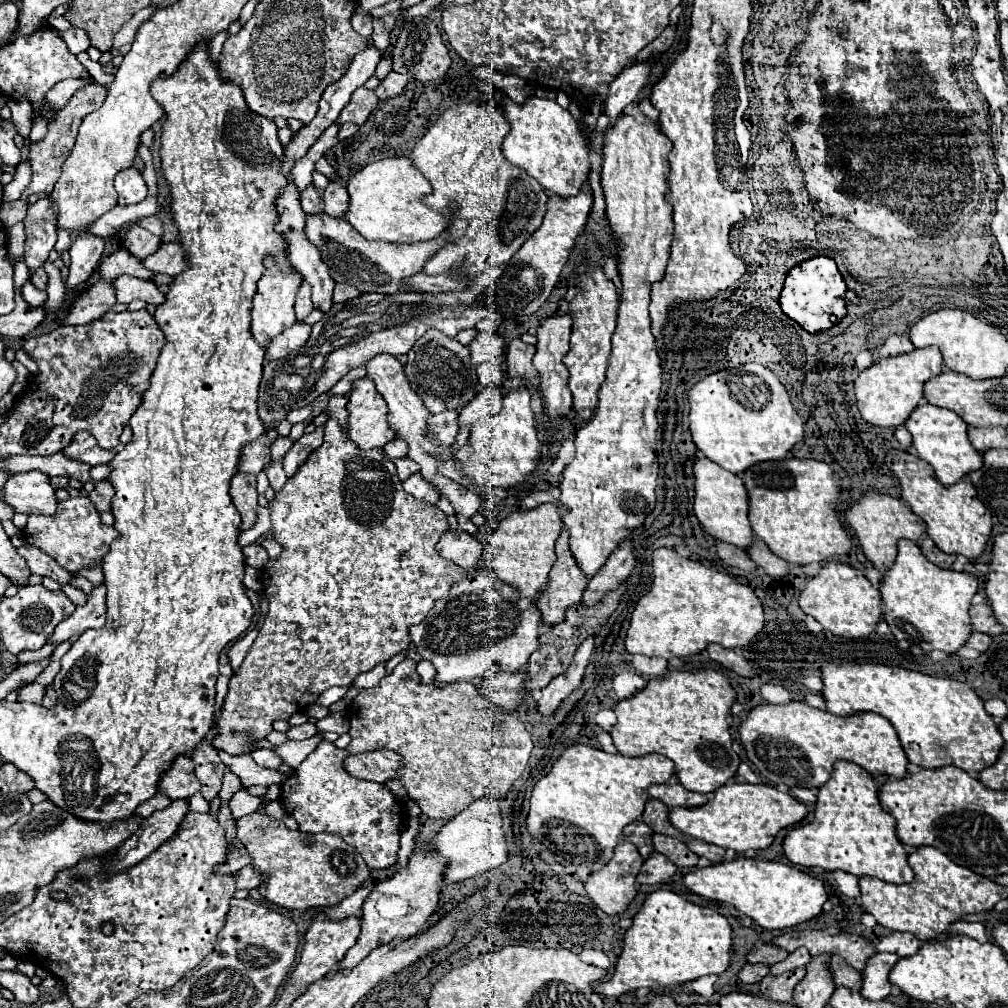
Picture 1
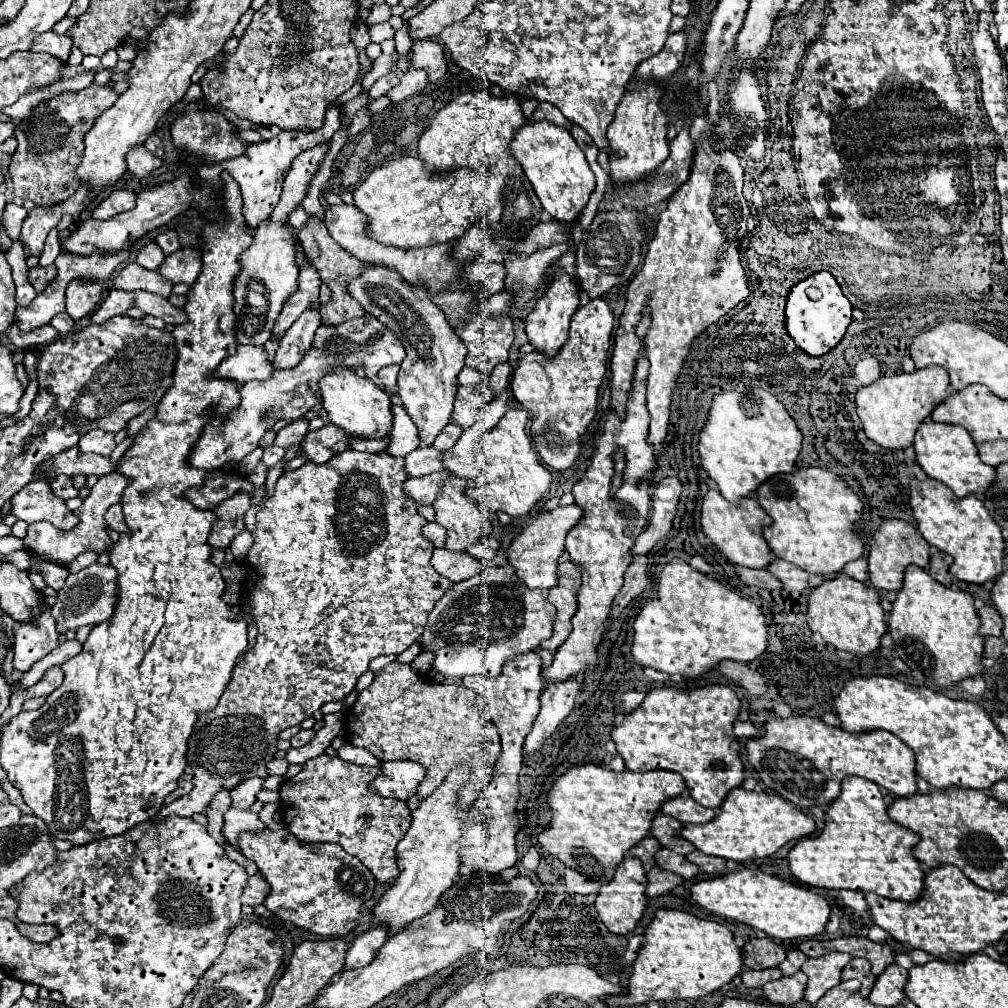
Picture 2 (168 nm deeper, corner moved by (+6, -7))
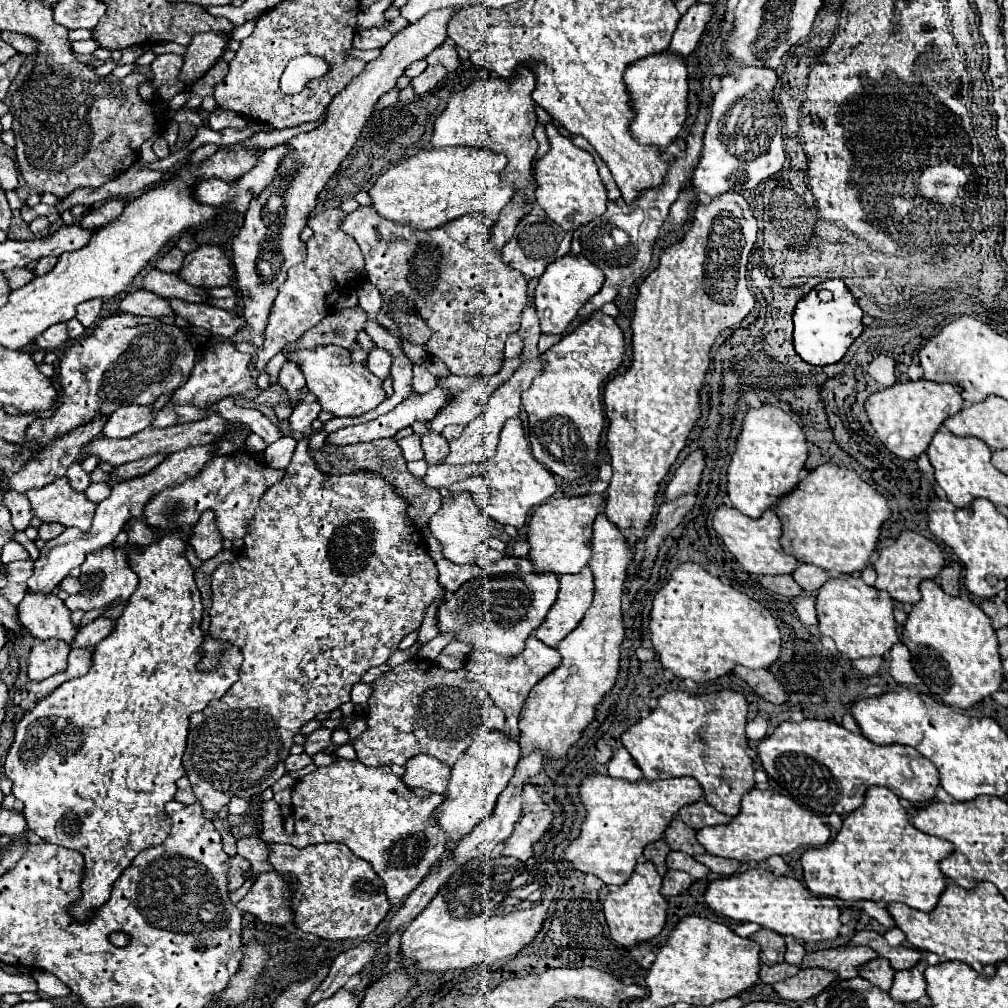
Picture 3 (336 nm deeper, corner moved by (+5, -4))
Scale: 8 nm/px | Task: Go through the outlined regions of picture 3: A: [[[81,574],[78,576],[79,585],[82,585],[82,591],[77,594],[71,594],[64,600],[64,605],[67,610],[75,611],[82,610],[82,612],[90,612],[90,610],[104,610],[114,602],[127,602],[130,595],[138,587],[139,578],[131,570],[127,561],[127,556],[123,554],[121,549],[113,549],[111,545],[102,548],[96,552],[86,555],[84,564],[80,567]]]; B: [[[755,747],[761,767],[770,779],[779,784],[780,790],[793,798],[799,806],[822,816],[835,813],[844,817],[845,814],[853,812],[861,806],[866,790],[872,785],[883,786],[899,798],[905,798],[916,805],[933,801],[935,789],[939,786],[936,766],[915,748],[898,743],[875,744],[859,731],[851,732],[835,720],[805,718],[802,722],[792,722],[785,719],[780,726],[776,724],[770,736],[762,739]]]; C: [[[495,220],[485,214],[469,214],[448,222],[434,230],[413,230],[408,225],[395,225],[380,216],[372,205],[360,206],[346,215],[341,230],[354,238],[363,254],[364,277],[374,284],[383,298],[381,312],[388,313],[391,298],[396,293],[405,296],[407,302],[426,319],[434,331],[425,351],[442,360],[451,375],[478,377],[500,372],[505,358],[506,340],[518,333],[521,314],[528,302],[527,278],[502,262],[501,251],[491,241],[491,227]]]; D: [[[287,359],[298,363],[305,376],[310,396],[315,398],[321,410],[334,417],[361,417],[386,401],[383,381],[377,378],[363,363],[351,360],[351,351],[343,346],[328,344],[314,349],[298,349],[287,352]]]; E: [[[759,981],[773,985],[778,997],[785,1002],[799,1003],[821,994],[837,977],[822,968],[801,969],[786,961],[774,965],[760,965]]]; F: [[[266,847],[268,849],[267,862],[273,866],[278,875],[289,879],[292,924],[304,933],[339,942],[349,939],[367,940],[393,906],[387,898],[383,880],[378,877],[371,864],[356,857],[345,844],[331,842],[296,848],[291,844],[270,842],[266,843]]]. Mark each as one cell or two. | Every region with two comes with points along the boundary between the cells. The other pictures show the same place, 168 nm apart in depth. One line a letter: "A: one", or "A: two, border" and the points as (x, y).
A: one
B: one
C: one
D: one
E: two, border (800, 968), (794, 975), (785, 977), (772, 984)
F: one

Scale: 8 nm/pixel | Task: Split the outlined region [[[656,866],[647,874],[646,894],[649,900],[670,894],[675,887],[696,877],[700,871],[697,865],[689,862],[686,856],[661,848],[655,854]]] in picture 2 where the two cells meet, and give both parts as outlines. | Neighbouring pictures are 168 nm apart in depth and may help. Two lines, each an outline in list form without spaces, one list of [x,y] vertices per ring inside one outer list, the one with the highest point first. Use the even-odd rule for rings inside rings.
[[[661,848],[657,854],[655,854],[656,866],[661,867],[661,869],[666,869],[666,871],[672,871],[672,873],[677,873],[681,875],[683,880],[689,880],[696,877],[700,871],[697,865],[689,862],[686,856],[679,853],[671,851],[671,849]]]
[[[655,866],[647,874],[646,894],[649,900],[670,894],[675,887],[684,883],[683,877]]]

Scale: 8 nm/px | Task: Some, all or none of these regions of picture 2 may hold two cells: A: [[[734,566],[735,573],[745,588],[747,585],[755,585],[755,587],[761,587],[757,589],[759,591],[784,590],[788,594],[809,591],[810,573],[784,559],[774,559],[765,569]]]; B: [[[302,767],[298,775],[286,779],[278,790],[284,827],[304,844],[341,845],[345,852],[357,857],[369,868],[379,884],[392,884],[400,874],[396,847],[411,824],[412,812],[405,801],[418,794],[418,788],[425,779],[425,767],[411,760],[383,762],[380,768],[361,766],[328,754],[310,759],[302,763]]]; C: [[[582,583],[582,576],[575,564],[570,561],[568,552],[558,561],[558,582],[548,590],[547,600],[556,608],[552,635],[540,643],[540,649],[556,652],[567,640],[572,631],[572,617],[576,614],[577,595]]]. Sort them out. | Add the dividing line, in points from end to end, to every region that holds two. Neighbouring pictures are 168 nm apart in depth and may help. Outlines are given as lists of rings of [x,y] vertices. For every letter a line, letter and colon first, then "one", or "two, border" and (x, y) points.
A: two, border (766, 567), (782, 584), (784, 589)
B: two, border (380, 768), (380, 772), (368, 787), (382, 796), (404, 801)
C: one

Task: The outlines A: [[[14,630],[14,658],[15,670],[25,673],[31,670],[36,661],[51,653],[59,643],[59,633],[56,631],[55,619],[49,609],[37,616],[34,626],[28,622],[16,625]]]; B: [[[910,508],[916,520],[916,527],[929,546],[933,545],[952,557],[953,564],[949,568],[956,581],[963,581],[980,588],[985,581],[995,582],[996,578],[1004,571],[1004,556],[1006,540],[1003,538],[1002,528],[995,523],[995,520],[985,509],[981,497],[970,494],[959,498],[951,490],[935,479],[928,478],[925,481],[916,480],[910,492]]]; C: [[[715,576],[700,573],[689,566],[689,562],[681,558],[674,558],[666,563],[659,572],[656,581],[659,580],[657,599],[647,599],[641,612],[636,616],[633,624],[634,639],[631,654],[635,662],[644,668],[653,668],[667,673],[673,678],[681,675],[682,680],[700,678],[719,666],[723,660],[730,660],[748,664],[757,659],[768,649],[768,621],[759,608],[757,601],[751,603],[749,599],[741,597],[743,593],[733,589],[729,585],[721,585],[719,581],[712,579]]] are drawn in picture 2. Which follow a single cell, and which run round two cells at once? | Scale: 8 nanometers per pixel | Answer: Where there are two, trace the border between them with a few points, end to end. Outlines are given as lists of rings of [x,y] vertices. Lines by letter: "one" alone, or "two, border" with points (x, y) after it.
A: one
B: one
C: one

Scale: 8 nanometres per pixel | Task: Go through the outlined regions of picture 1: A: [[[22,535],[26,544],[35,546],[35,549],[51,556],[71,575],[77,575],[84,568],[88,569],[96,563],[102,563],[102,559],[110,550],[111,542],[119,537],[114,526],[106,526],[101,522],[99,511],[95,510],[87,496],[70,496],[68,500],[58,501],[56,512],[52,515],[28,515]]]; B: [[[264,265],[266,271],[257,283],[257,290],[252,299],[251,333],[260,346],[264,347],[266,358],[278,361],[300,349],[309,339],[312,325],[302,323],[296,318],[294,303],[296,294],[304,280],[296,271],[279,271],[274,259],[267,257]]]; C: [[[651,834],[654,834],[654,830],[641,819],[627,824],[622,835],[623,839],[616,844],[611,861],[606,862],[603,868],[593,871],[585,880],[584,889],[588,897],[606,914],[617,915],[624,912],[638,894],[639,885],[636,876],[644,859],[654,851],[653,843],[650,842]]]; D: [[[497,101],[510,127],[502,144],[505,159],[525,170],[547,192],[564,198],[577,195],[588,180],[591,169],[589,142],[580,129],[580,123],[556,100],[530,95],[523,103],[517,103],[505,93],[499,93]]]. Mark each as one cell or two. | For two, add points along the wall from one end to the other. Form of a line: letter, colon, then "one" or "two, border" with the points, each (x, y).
A: one
B: two, border (297, 320), (279, 335), (276, 335), (265, 348)
C: two, border (623, 838), (628, 839), (636, 847), (643, 859)
D: one

